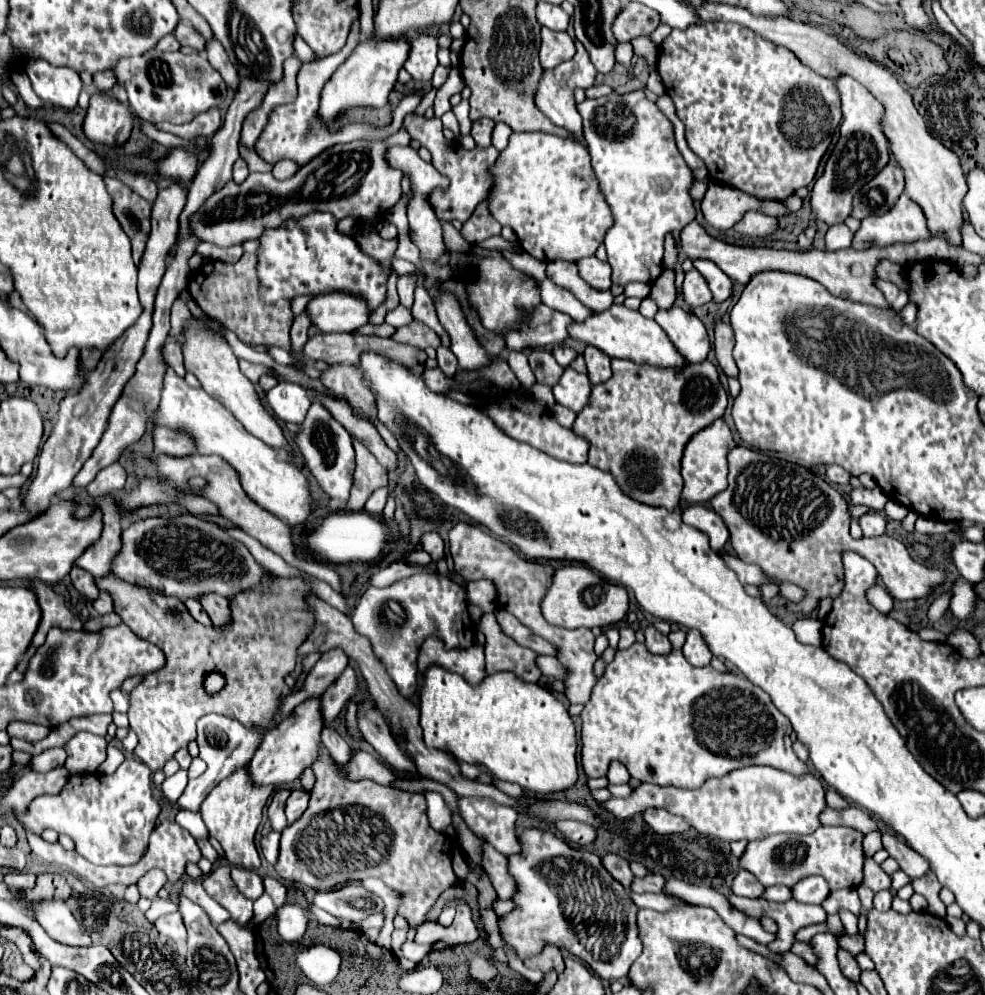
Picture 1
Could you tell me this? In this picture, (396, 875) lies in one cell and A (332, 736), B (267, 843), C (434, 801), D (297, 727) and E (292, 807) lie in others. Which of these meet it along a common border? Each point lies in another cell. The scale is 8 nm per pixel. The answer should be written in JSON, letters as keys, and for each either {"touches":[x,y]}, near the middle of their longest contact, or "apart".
{"A":{"touches":[331,755]},"B":{"touches":[278,850]},"C":{"touches":[427,816]},"D":{"touches":[317,755]},"E":{"touches":[304,811]}}

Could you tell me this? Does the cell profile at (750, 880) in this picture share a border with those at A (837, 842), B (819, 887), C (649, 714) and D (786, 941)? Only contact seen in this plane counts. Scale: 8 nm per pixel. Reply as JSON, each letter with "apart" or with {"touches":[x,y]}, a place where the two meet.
{"A":{"touches":[755,876]},"B":"apart","C":"apart","D":{"touches":[745,896]}}

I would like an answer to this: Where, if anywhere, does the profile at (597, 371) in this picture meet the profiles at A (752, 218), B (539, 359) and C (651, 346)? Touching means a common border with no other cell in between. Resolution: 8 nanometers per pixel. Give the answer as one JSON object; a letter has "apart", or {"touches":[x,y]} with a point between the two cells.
{"A":"apart","B":"apart","C":{"touches":[601,350]}}

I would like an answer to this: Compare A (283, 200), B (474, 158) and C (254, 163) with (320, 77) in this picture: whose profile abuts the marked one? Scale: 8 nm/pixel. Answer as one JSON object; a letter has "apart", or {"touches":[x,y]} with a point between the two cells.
{"A":{"touches":[352,141]},"B":{"touches":[405,117]},"C":{"touches":[263,158]}}

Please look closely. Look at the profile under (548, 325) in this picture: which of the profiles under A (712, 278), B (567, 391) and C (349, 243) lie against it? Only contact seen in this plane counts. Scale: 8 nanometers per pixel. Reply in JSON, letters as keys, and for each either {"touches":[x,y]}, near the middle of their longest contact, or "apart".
{"A":"apart","B":"apart","C":"apart"}

